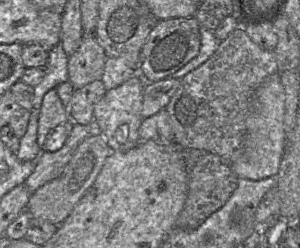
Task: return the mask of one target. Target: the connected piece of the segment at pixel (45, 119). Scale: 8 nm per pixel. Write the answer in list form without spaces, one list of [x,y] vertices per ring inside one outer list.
[[[55,88],[49,90],[43,98],[38,121],[37,143],[42,149],[49,133],[58,125],[70,120],[66,108]]]

